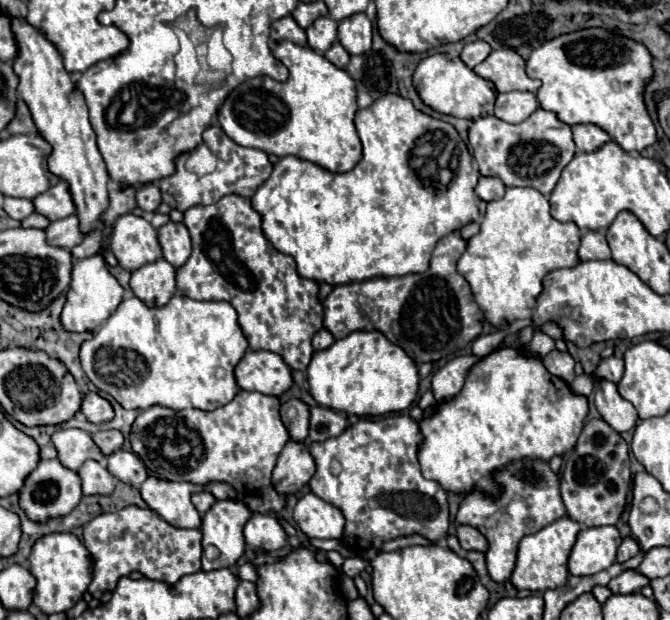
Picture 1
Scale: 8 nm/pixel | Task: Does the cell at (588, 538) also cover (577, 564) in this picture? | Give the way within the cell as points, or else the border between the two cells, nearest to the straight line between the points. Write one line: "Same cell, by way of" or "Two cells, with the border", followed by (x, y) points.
Same cell, by way of (579, 545), (578, 565)

